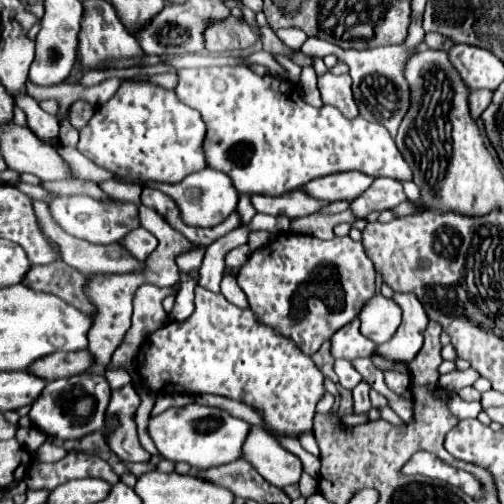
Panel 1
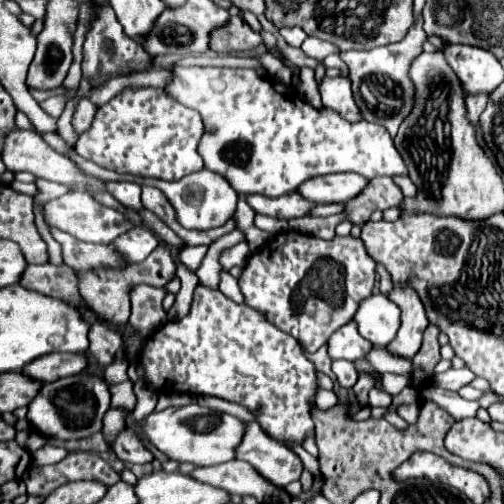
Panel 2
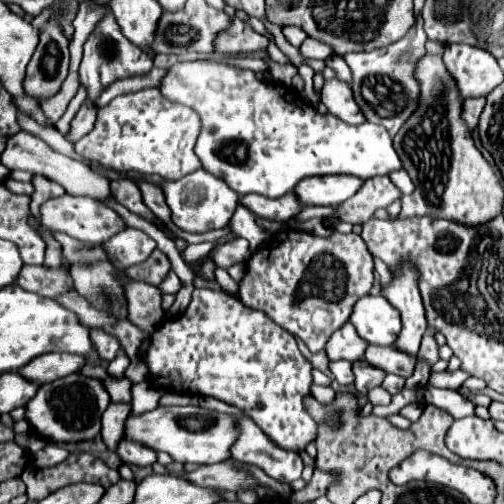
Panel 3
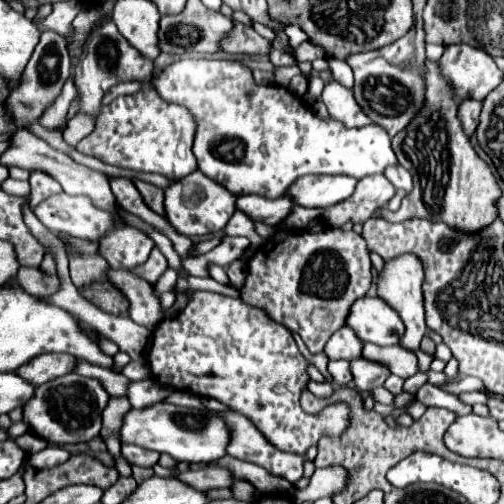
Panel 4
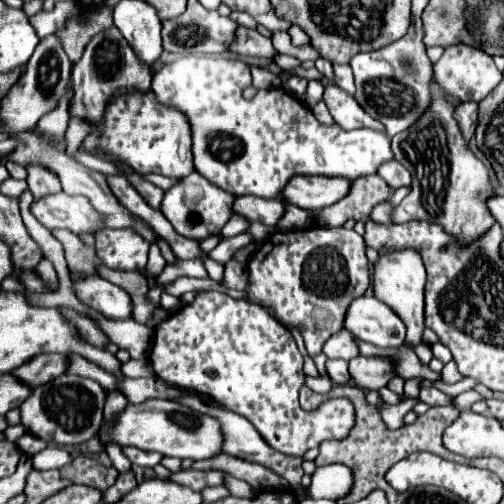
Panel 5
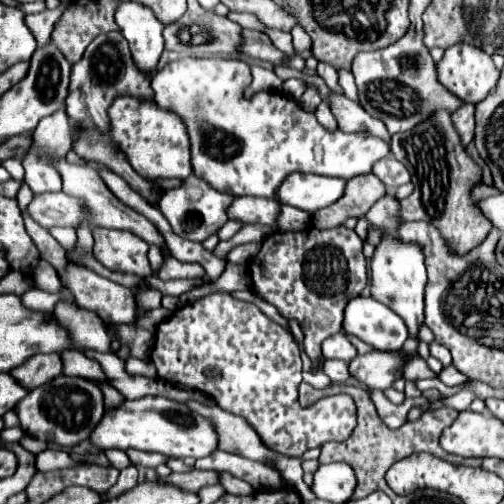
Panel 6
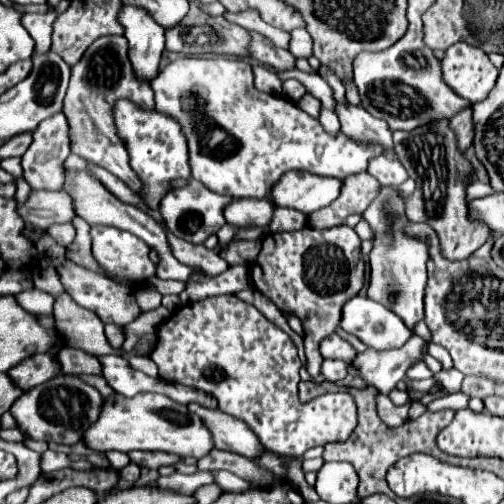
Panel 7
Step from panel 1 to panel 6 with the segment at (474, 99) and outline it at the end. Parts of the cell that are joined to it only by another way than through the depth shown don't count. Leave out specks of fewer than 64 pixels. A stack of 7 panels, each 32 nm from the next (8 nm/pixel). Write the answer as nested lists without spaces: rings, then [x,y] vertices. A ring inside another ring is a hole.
[[[464,104],[452,114],[452,122],[454,122],[456,130],[460,132],[460,138],[462,138],[464,146],[468,146],[474,138],[474,126],[476,126],[474,110],[476,110],[474,104]]]

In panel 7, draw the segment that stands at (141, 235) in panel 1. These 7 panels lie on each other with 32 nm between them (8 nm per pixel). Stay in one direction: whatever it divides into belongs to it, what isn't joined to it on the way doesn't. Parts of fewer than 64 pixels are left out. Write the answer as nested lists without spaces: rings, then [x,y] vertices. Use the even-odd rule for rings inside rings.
[[[92,226],[92,254],[110,278],[146,282],[156,268],[148,258],[148,244],[118,228]]]

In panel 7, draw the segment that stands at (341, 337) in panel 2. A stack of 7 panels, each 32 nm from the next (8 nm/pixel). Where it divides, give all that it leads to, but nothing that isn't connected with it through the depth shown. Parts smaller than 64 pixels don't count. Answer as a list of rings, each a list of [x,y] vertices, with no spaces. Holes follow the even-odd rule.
[[[338,334],[324,338],[322,344],[320,344],[320,352],[326,358],[338,358],[338,360],[344,360],[344,362],[352,362],[354,356],[356,356],[356,350],[344,338],[340,338]]]

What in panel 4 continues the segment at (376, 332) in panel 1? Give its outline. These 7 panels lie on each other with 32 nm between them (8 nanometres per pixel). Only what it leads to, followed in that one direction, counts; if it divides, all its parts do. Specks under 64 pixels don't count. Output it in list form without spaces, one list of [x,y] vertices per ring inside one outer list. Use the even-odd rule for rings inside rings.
[[[364,296],[354,302],[346,324],[360,340],[378,346],[398,344],[404,334],[404,324],[398,312],[378,296]]]

